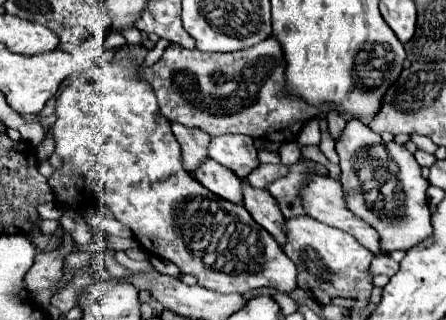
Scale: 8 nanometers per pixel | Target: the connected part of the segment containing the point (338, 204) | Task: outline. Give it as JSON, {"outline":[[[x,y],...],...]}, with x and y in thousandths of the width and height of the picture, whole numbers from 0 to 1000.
{"outline":[[[695,544],[686,581],[682,581],[677,600],[673,600],[673,619],[677,619],[677,631],[682,631],[682,656],[686,656],[691,675],[700,675],[704,688],[713,688],[713,694],[722,694],[722,700],[735,700],[735,706],[749,706],[749,713],[762,713],[762,719],[789,731],[816,775],[825,775],[825,781],[830,781],[834,794],[843,794],[843,800],[848,800],[848,794],[865,794],[865,788],[857,781],[857,769],[852,769],[852,738],[848,738],[848,725],[843,725],[821,688],[812,688],[807,675],[798,675],[794,663],[785,663],[785,650],[776,644],[771,600],[767,600],[762,575],[749,569],[744,556],[717,556],[717,550],[709,550],[709,544]]]}

